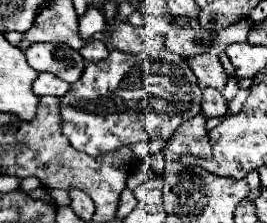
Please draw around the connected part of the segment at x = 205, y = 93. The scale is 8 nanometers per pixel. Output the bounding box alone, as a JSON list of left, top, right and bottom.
[202,89,228,119]

